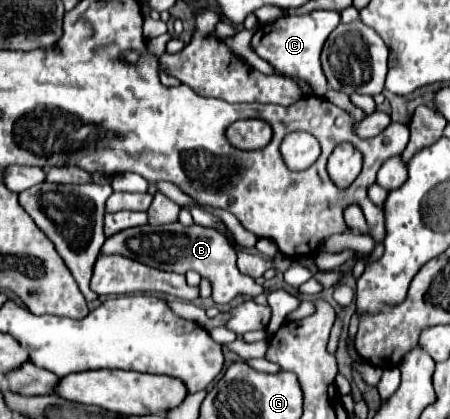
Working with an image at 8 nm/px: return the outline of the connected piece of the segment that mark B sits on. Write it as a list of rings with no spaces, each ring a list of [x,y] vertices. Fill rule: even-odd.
[[[180,221],[152,227],[152,225],[142,225],[142,227],[132,227],[124,229],[102,245],[102,253],[118,253],[124,257],[132,257],[134,261],[140,261],[144,265],[150,265],[160,271],[172,271],[186,275],[188,271],[200,273],[200,277],[208,279],[212,285],[212,299],[218,305],[230,303],[236,295],[248,295],[256,297],[262,293],[262,287],[256,285],[252,277],[244,277],[238,267],[236,267],[236,251],[230,247],[228,239],[212,229],[212,227],[202,227],[202,225],[182,225]]]

